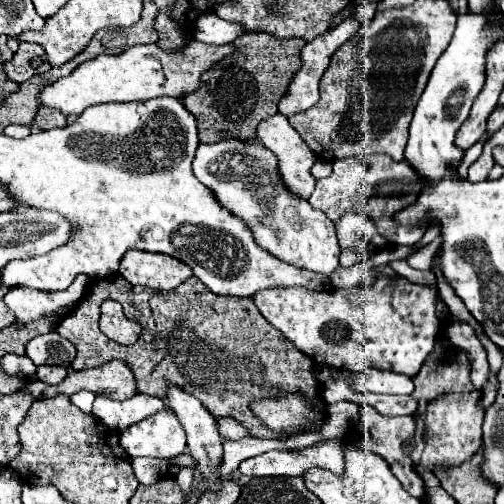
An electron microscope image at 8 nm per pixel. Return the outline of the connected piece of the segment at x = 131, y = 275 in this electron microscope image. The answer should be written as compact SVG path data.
M129 250L119 262L119 274L129 284L149 286L153 290L173 290L193 272L173 256Z

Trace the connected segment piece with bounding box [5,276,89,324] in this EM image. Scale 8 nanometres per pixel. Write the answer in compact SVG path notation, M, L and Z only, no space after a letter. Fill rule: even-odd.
M79 276L75 284L63 292L37 292L27 286L13 286L5 296L5 304L15 312L17 322L25 324L43 318L45 314L59 314L65 310L65 306L77 304L77 300L81 300L81 296L85 294L87 286L87 276Z

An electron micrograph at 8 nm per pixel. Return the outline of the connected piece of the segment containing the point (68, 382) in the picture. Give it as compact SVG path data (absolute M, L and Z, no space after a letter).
M111 360L91 370L71 372L63 382L55 386L41 384L39 380L29 380L23 390L31 392L37 400L47 400L57 394L71 396L79 390L91 390L93 394L107 396L111 400L127 400L129 396L137 394L133 372L123 360Z

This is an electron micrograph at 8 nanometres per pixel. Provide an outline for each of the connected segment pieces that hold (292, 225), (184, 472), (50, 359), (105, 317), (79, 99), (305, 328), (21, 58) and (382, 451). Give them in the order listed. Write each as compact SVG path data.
M221 140L217 144L199 144L193 160L193 174L207 186L217 202L233 216L245 220L259 248L271 256L329 276L339 266L339 242L335 224L307 200L289 192L279 176L277 156L259 142Z
M179 466L179 484L187 496L190 496L191 484L193 484L193 468Z
M55 330L43 336L35 336L27 342L27 356L33 360L35 366L51 364L51 366L71 366L77 356L75 346L59 336Z
M105 300L100 306L100 330L117 344L133 344L137 342L141 328L137 326L135 320L127 320L123 316L123 308L115 300Z
M191 40L179 52L161 50L157 44L137 44L117 56L97 56L95 60L77 66L73 74L47 86L39 96L39 104L57 108L65 112L65 116L79 116L85 108L105 102L145 102L159 96L181 98L183 94L197 92L203 72L219 64L235 50L237 48L233 44L213 46L199 40Z
M379 276L371 286L355 288L327 288L327 290L307 290L307 288L265 288L253 296L255 306L263 318L281 330L301 352L313 358L317 364L325 364L335 370L349 370L359 373L367 368L381 368L405 374L413 378L423 366L425 358L435 346L435 336L439 332L439 318L435 314L437 288L427 284L409 282L403 276L391 280L391 276Z
M21 42L13 60L9 64L5 64L7 76L17 84L23 84L25 80L29 80L35 74L43 74L49 68L51 66L45 60L45 50L31 42Z
M361 414L361 422L357 424L357 434L363 438L363 444L361 448L371 452L371 454L377 454L381 456L391 472L399 478L399 482L403 484L403 488L415 496L415 498L421 498L425 494L423 490L423 484L421 484L421 478L417 476L417 472L413 470L413 462L411 458L405 454L403 450L403 444L409 442L413 438L413 432L415 432L415 420L411 416L397 416L397 418L387 418L387 416L377 416L377 414Z

